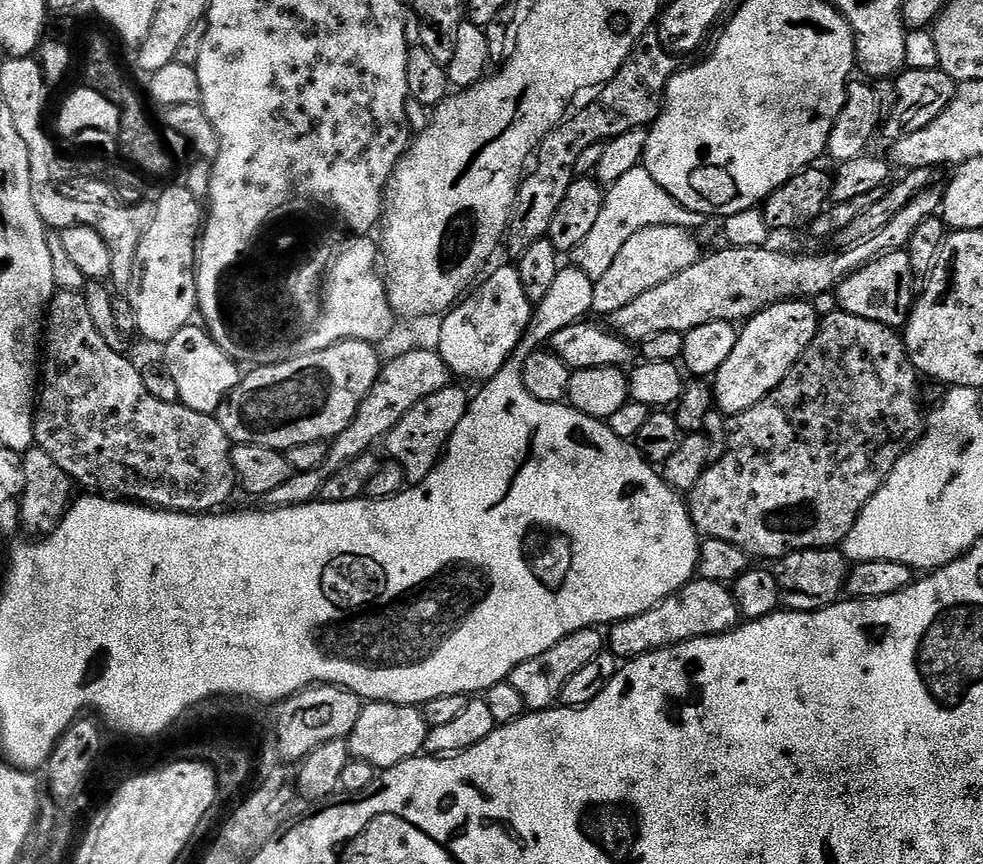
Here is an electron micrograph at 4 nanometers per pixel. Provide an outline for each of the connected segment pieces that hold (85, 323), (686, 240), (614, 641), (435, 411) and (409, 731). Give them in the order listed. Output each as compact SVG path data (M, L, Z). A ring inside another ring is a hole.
M57 291L48 303L46 309L46 331L42 336L42 383L38 388L38 399L34 405L36 417L35 447L46 450L62 470L71 476L77 485L84 490L99 490L104 494L111 494L116 498L123 498L129 502L147 504L149 508L162 508L170 512L190 512L193 514L212 514L223 509L224 504L232 496L232 491L237 491L238 481L236 471L232 465L232 449L234 447L229 440L226 430L222 430L219 420L215 415L207 416L198 414L198 410L190 410L185 404L171 404L170 402L158 402L150 390L142 382L142 374L137 365L132 365L124 357L123 351L112 348L102 334L98 334L98 326L94 326L94 318L90 318L90 310L86 310L86 298L83 291Z
M670 226L638 230L638 234L634 234L634 238L626 242L626 246L622 246L622 251L618 253L618 258L614 258L610 270L606 270L606 274L602 274L602 278L595 281L592 312L600 315L600 318L607 318L614 310L627 306L634 302L634 298L646 294L646 290L662 286L666 278L674 278L674 274L682 274L682 270L694 266L702 249L696 245L696 240L692 236L695 235L689 229Z
M693 578L672 596L667 596L658 606L650 606L642 614L620 620L606 632L607 651L627 662L636 656L668 648L703 636L721 636L741 623L742 617L732 597L729 585Z
M449 386L438 390L436 394L430 394L428 398L422 398L422 402L411 408L382 441L383 447L388 447L387 455L396 460L398 466L402 466L409 481L425 480L434 471L444 455L444 449L448 447L448 439L454 434L458 422L462 422L468 413L469 393L455 388Z
M368 702L361 707L358 722L354 722L354 730L346 737L348 754L351 759L366 762L371 768L387 770L398 766L403 760L421 755L428 743L429 731L419 707Z

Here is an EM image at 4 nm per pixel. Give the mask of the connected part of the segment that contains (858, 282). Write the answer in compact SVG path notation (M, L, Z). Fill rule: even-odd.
M907 251L888 252L879 256L874 262L862 266L860 270L850 274L834 290L839 311L854 314L858 318L866 318L870 322L878 322L887 328L903 329L912 312L914 291L912 292L912 267Z

